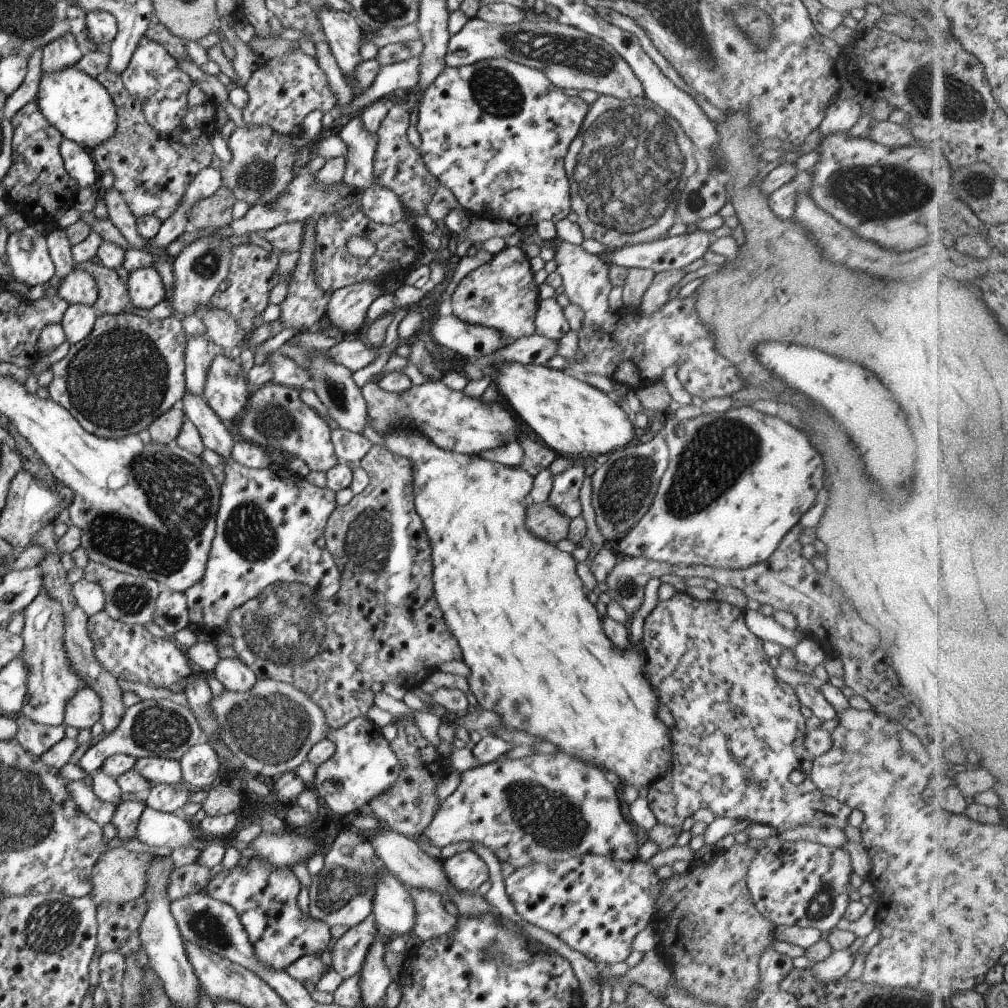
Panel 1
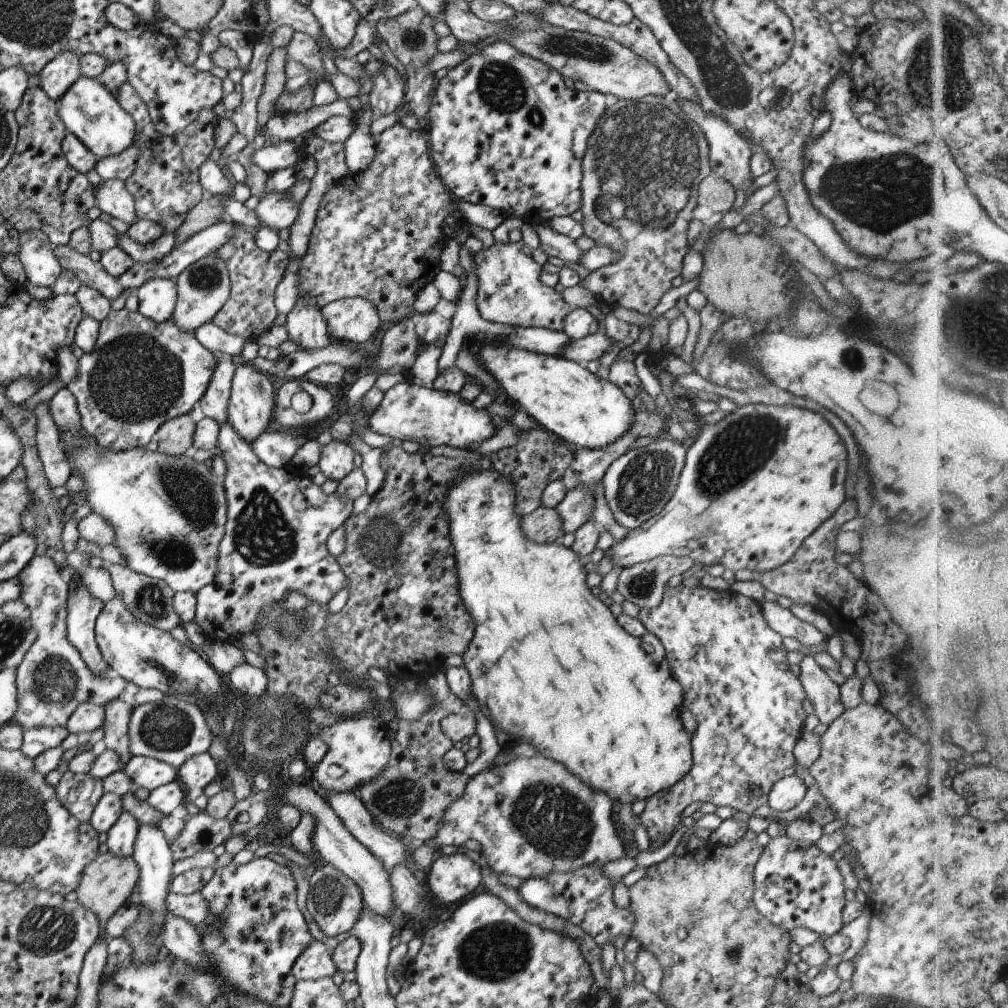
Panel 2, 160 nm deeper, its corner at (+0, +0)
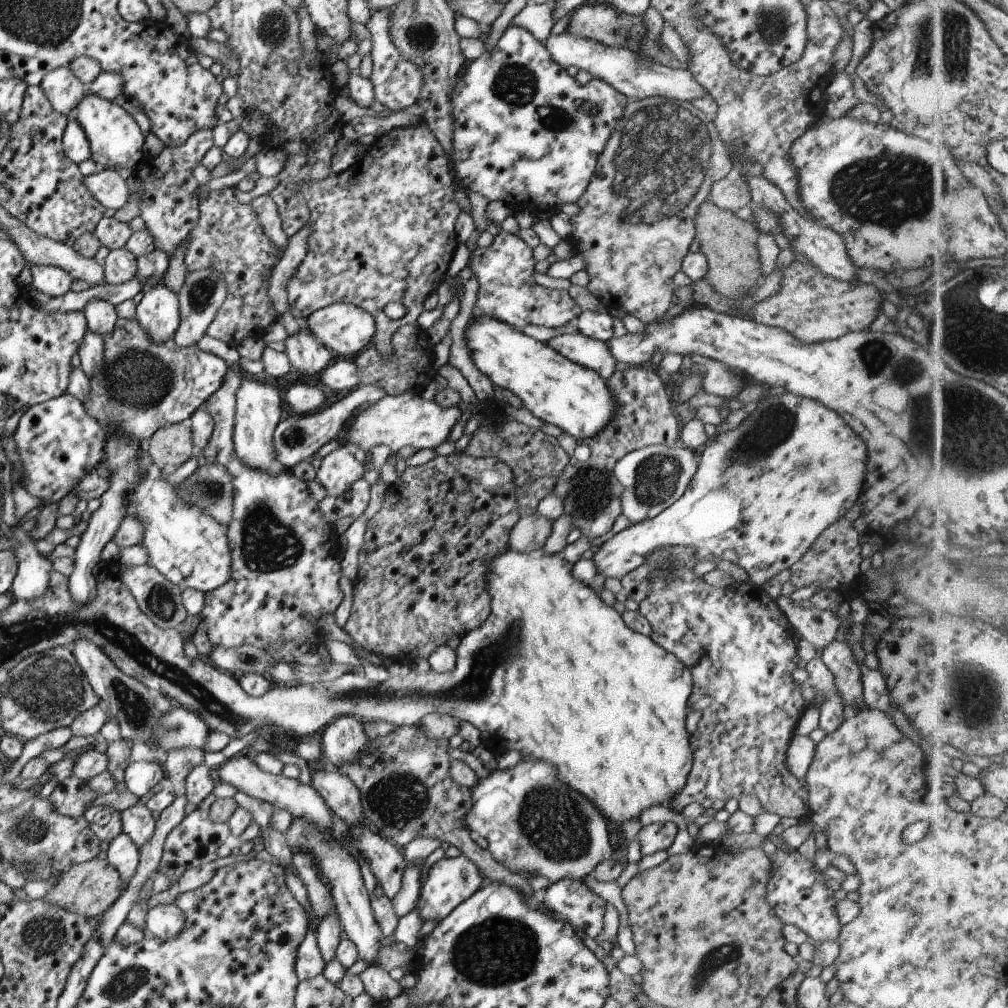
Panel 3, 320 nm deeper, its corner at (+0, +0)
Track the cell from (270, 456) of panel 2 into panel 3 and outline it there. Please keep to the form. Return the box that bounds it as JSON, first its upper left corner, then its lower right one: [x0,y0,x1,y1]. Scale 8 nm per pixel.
[272,385,387,470]

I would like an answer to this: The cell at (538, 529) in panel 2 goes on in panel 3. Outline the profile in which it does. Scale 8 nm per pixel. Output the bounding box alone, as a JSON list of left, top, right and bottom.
[507,513,552,553]

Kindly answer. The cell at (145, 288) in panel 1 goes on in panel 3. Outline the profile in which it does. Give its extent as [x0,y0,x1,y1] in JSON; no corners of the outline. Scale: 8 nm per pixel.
[134,283,179,344]

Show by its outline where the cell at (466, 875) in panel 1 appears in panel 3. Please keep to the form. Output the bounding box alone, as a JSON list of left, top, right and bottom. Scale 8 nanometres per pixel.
[416,855,485,924]

